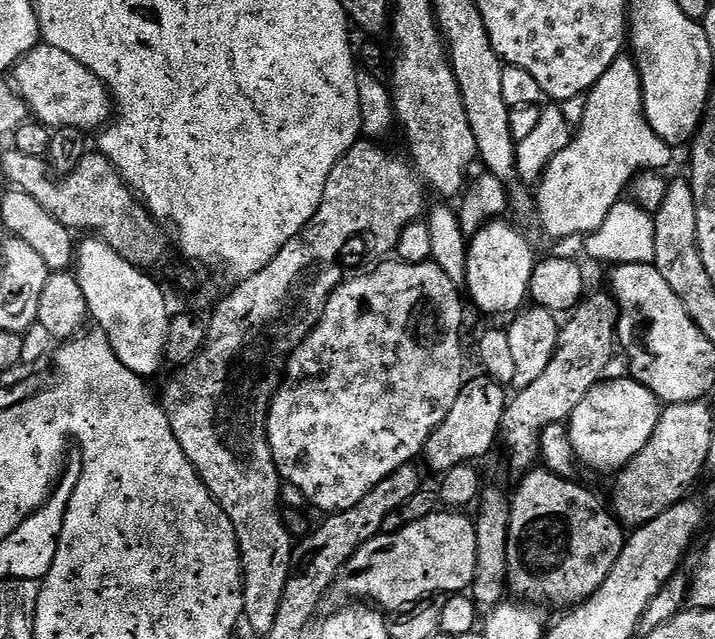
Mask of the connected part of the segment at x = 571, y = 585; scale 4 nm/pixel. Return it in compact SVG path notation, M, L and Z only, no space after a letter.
M547 470L536 471L529 471L519 481L521 484L516 488L516 496L514 492L511 497L512 517L510 518L510 530L508 531L508 587L513 597L519 598L532 606L544 606L547 600L552 604L568 604L567 606L582 604L589 596L596 593L598 586L602 586L602 582L606 582L606 574L610 574L610 570L614 570L614 562L618 562L618 554L622 554L624 549L625 529L615 515L606 507L605 501L603 504L594 493L587 492L580 484L575 484L577 482L575 479L556 476Z

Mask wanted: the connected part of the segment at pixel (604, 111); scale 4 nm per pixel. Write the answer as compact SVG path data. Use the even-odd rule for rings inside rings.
M622 54L598 78L598 82L587 93L584 117L575 129L568 148L562 150L549 162L544 176L534 192L534 212L540 215L540 224L548 236L556 240L564 240L567 236L583 238L589 232L596 232L606 222L606 214L610 214L613 206L620 203L626 189L641 174L656 174L672 160L673 145L662 142L658 134L650 126L644 113L644 95L642 82L636 69L636 62L631 55Z

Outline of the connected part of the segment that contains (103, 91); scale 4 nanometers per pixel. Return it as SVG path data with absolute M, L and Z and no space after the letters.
M43 42L37 44L31 52L27 52L17 62L10 73L10 80L16 93L26 102L29 113L49 130L73 128L79 132L91 134L92 131L95 133L103 129L113 119L114 105L111 96L108 95L108 87L89 68L82 66L78 58L70 58L70 54L58 50L58 46L50 46Z

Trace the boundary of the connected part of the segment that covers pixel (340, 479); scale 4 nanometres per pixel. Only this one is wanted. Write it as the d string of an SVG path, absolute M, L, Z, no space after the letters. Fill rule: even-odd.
M380 262L373 272L368 272L365 276L356 276L345 279L344 283L336 288L334 294L329 298L326 310L322 314L322 318L318 322L318 326L311 334L308 335L303 342L294 350L294 354L288 360L288 367L284 370L284 378L280 381L279 388L276 389L275 394L272 395L272 404L268 408L268 441L270 442L270 450L272 451L272 458L276 463L276 468L280 471L280 479L285 484L296 486L302 490L305 501L309 505L313 504L316 508L321 508L324 514L331 514L334 512L345 512L354 506L358 506L358 502L362 502L362 498L366 498L366 494L370 494L370 490L374 490L374 486L378 486L378 482L385 480L390 474L394 474L394 470L398 470L403 464L411 464L424 451L424 443L434 434L436 427L443 422L446 414L450 414L450 406L454 406L454 402L460 397L460 387L457 386L457 378L465 378L466 370L464 370L464 352L460 349L460 323L464 320L464 308L460 305L460 296L458 293L458 286L450 280L443 273L443 271L433 262L426 262L426 264L384 264L388 262Z

